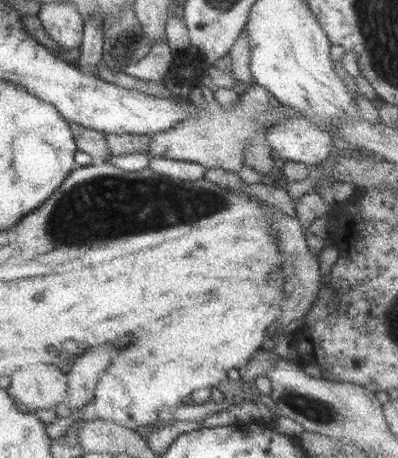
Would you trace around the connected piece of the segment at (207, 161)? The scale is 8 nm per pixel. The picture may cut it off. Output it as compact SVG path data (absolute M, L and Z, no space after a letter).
M252 80L253 86L240 95L235 107L228 109L211 99L208 87L200 82L194 82L188 97L199 108L197 117L178 122L172 128L162 132L156 132L150 137L150 155L195 162L204 168L222 168L228 172L239 173L245 166L244 149L250 147L255 139L263 137L265 131L262 125L255 124L255 116L261 114L269 106L281 106L281 102L264 87L258 86Z

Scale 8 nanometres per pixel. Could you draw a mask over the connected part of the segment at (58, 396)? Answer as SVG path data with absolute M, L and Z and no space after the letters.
M44 363L19 368L10 376L11 382L6 391L11 399L22 402L30 413L35 413L37 410L54 409L55 406L67 400L68 379L65 370L63 367Z

